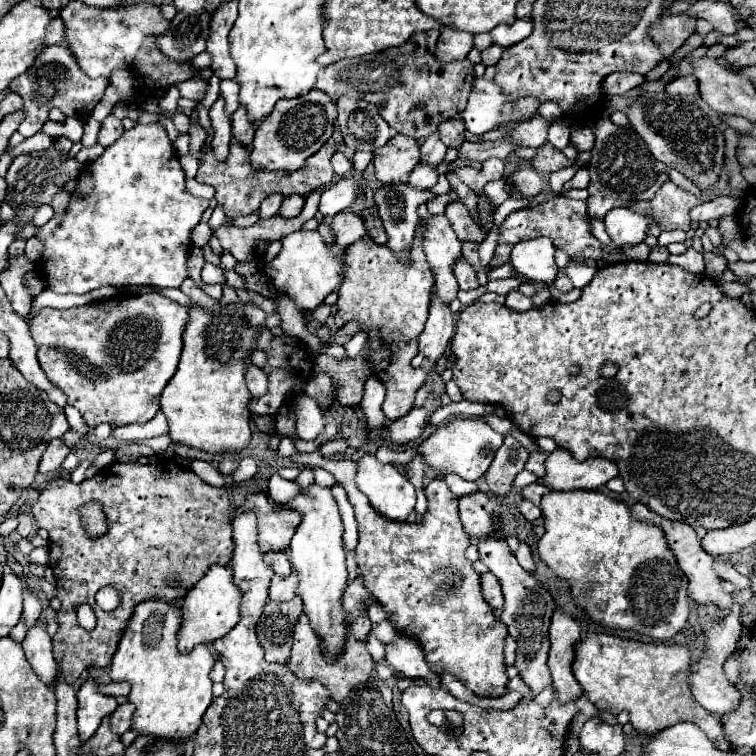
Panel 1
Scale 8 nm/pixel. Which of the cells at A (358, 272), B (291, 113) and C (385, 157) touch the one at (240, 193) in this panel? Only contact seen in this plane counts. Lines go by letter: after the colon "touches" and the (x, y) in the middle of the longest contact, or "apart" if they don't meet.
A: apart
B: touches (281, 169)
C: apart

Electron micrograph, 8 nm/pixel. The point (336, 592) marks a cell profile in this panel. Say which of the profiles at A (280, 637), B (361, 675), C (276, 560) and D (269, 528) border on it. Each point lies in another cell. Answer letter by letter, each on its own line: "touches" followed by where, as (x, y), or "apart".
A: touches (302, 602)
B: touches (319, 641)
C: touches (290, 561)
D: touches (296, 526)

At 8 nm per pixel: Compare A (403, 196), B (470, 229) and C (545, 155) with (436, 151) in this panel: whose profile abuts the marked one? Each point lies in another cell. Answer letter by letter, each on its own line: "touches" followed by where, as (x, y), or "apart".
A: apart
B: apart
C: apart

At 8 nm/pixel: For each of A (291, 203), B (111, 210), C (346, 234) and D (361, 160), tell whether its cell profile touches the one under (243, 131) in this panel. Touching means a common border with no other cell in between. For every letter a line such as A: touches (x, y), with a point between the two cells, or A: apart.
A: apart
B: apart
C: apart
D: apart

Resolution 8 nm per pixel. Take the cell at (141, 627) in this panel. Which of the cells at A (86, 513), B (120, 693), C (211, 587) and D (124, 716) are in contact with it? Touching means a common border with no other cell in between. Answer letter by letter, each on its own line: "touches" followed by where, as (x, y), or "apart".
A: apart
B: touches (129, 686)
C: touches (177, 633)
D: touches (132, 714)

